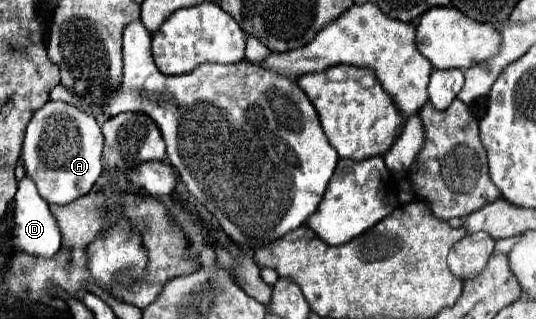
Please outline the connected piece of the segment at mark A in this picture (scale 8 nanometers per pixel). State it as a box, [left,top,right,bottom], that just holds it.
[22,101,104,205]

